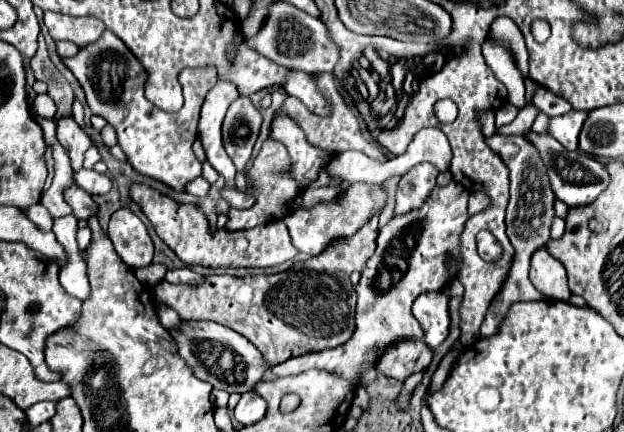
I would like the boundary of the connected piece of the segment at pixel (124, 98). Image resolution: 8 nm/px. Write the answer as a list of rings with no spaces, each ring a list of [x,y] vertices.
[[[105,31],[93,45],[81,47],[77,55],[63,57],[63,63],[81,83],[93,115],[103,117],[115,129],[119,147],[137,173],[161,181],[179,193],[185,191],[189,181],[201,177],[201,163],[193,155],[191,145],[197,139],[201,105],[217,79],[217,69],[213,69],[213,65],[183,69],[179,73],[179,83],[183,87],[185,105],[177,113],[165,113],[149,103],[143,93],[147,81],[143,65],[137,63],[137,57],[133,57],[127,45],[111,31]]]

